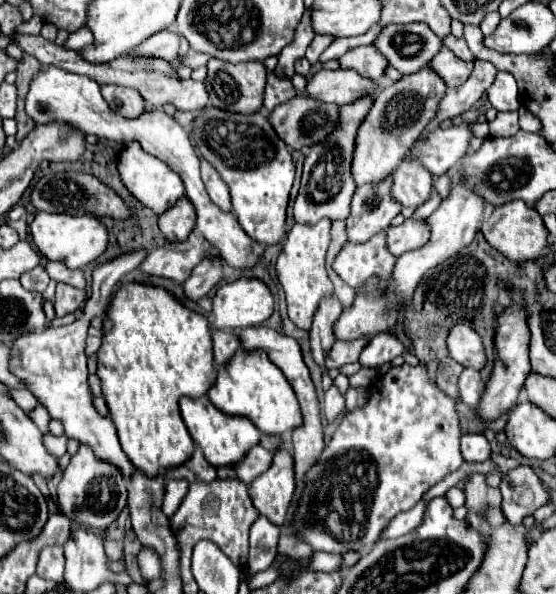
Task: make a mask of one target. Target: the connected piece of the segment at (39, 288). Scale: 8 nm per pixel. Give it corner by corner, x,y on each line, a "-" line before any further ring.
36,266
34,270
30,272
24,272
24,276
20,276
20,284
26,288
26,290
34,290
34,292
44,292
50,282
48,274
44,274
44,268
42,266

